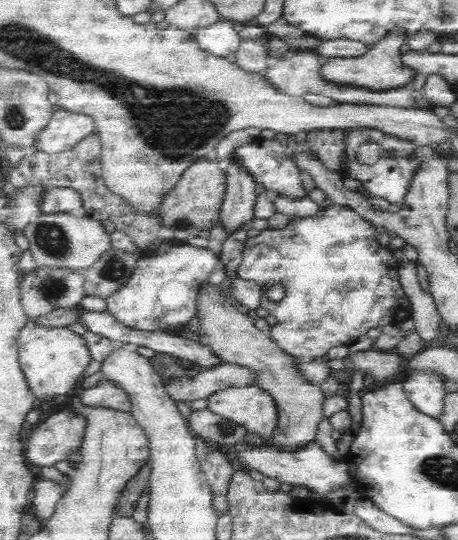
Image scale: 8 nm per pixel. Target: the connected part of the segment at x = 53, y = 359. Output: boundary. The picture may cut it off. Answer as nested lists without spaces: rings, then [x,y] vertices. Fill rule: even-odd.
[[[30,320],[20,332],[18,339],[18,365],[28,384],[28,390],[38,402],[45,402],[68,394],[82,380],[82,373],[90,363],[90,353],[80,334],[68,328],[46,328],[32,324]]]

